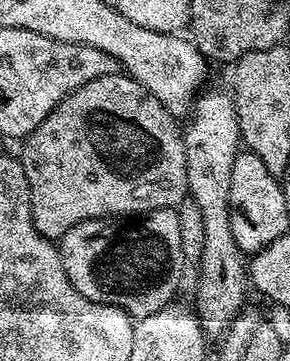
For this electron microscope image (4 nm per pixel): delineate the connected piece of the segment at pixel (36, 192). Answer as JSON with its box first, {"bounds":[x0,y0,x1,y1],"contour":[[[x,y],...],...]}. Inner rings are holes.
{"bounds":[19,74,189,242],"contour":[[[127,74],[95,78],[91,82],[79,86],[79,90],[75,90],[70,96],[63,98],[63,102],[59,102],[59,106],[55,106],[55,110],[51,110],[51,114],[47,114],[47,118],[43,118],[43,122],[39,122],[37,129],[25,137],[23,141],[25,149],[19,152],[19,159],[27,174],[27,182],[31,190],[31,210],[33,211],[35,230],[39,230],[39,234],[43,234],[49,240],[57,242],[67,234],[67,230],[71,230],[79,222],[133,218],[138,214],[154,212],[160,208],[176,209],[177,205],[189,194],[185,138],[179,124],[177,128],[177,124],[178,121],[163,106],[163,102],[159,102],[159,98],[155,98],[155,94],[151,94],[151,90],[147,90],[147,86],[135,82]]]}

